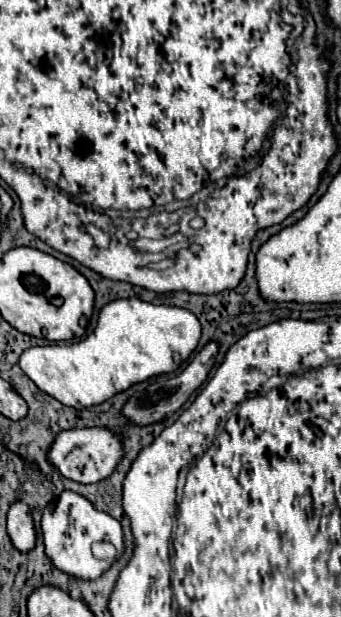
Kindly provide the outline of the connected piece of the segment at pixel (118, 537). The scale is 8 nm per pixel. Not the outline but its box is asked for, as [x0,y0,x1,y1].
[42,491,122,579]

